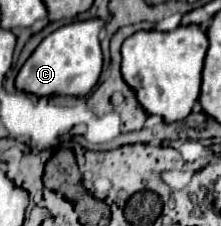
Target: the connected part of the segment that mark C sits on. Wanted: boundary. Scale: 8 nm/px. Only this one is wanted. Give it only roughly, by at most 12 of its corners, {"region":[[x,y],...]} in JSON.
{"region":[[104,19],[50,33],[16,77],[34,95],[88,95]]}

